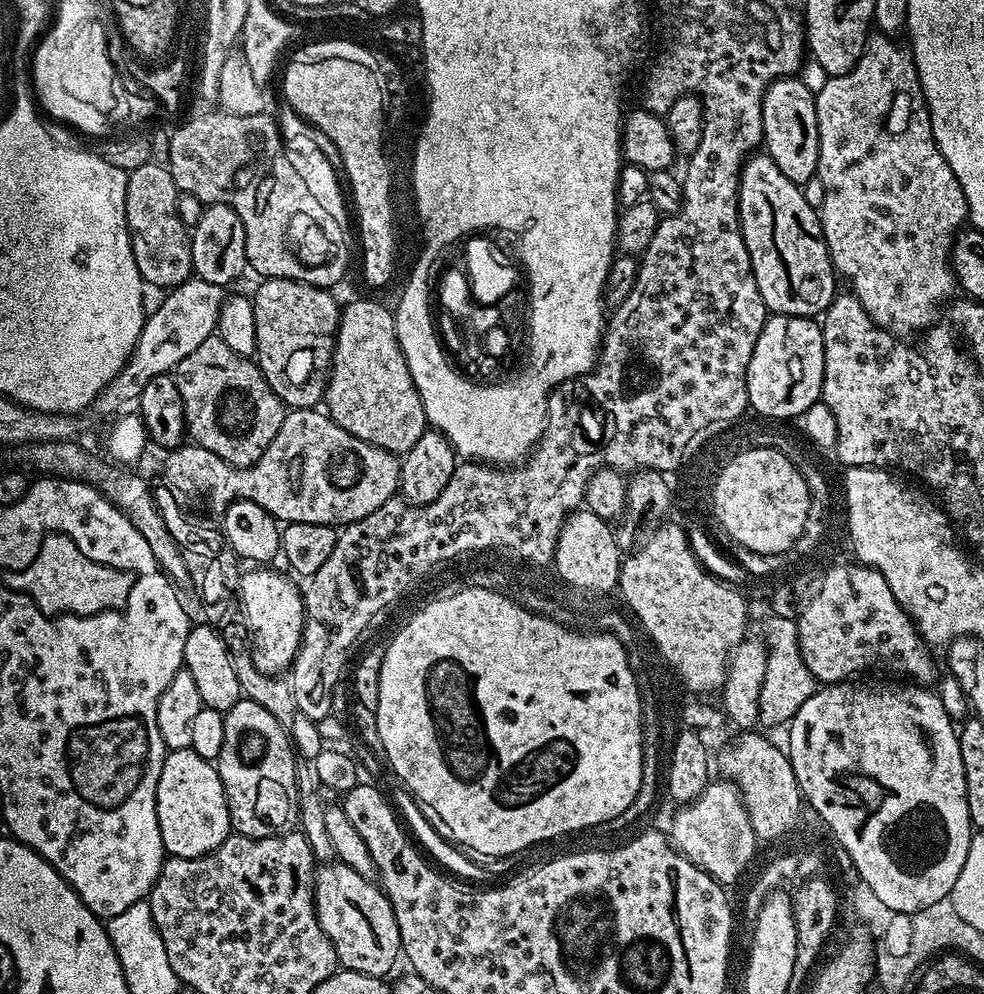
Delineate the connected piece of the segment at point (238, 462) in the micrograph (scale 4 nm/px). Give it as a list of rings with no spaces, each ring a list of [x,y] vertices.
[[[214,334],[206,338],[206,342],[198,346],[198,350],[186,354],[186,358],[178,362],[174,377],[184,403],[187,435],[195,443],[239,468],[249,468],[251,464],[258,462],[258,458],[262,458],[266,446],[274,442],[278,426],[282,426],[286,405],[278,398],[278,394],[274,394],[274,390],[270,390],[266,378],[249,357],[234,354],[234,350],[230,350],[230,346],[226,346],[226,342],[222,342],[219,335]]]

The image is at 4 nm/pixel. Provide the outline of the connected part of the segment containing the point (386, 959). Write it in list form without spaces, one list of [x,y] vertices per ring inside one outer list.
[[[331,862],[316,874],[316,917],[330,938],[336,959],[347,971],[381,978],[402,956],[400,931],[387,896],[373,881],[362,878],[350,866]]]

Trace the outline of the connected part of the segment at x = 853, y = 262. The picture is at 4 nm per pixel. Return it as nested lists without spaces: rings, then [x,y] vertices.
[[[869,35],[868,45],[865,46],[862,58],[854,66],[854,70],[841,76],[828,77],[826,86],[822,86],[822,90],[815,93],[818,138],[820,139],[820,157],[816,170],[818,177],[826,186],[825,201],[818,209],[818,215],[820,225],[824,228],[824,241],[832,259],[832,267],[843,279],[845,276],[852,283],[851,291],[859,298],[862,306],[878,327],[885,328],[897,338],[908,338],[911,332],[923,333],[937,319],[938,309],[953,295],[951,294],[952,288],[957,287],[956,277],[952,275],[950,257],[956,233],[965,227],[968,220],[968,203],[966,194],[962,194],[962,186],[954,170],[950,170],[946,158],[942,158],[936,145],[932,116],[928,112],[928,103],[924,100],[924,91],[920,85],[920,76],[916,73],[916,63],[912,61],[911,51],[907,47],[899,48],[896,43],[897,41],[891,36]]]

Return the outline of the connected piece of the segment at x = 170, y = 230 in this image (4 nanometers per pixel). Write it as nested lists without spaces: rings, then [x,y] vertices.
[[[151,162],[138,166],[137,169],[128,172],[126,182],[126,222],[128,233],[132,239],[132,253],[134,262],[140,271],[140,277],[145,285],[163,290],[177,288],[180,284],[193,279],[192,270],[192,238],[190,228],[182,222],[178,210],[179,195],[172,172],[165,165]]]

